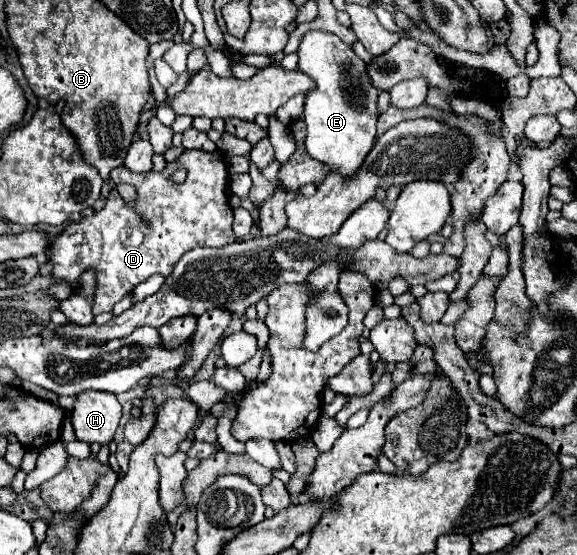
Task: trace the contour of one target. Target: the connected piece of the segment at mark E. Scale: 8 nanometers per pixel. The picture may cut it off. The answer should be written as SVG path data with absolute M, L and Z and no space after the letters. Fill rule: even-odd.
M309 31L303 37L297 55L299 71L317 83L317 89L307 93L305 99L305 149L313 159L327 165L331 173L351 179L357 175L357 169L361 169L361 163L375 145L377 89L367 77L365 61L359 59L339 37L321 31Z

